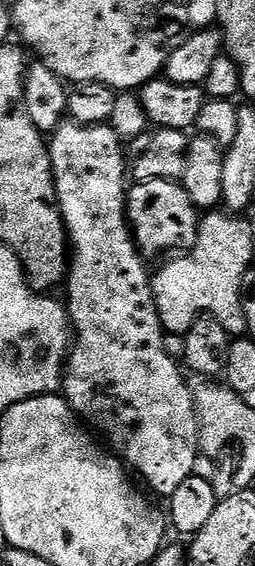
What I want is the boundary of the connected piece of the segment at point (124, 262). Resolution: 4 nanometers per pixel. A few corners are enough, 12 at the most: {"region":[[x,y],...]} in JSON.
{"region":[[109,127],[49,140],[64,398],[169,497],[200,420],[166,352]]}

